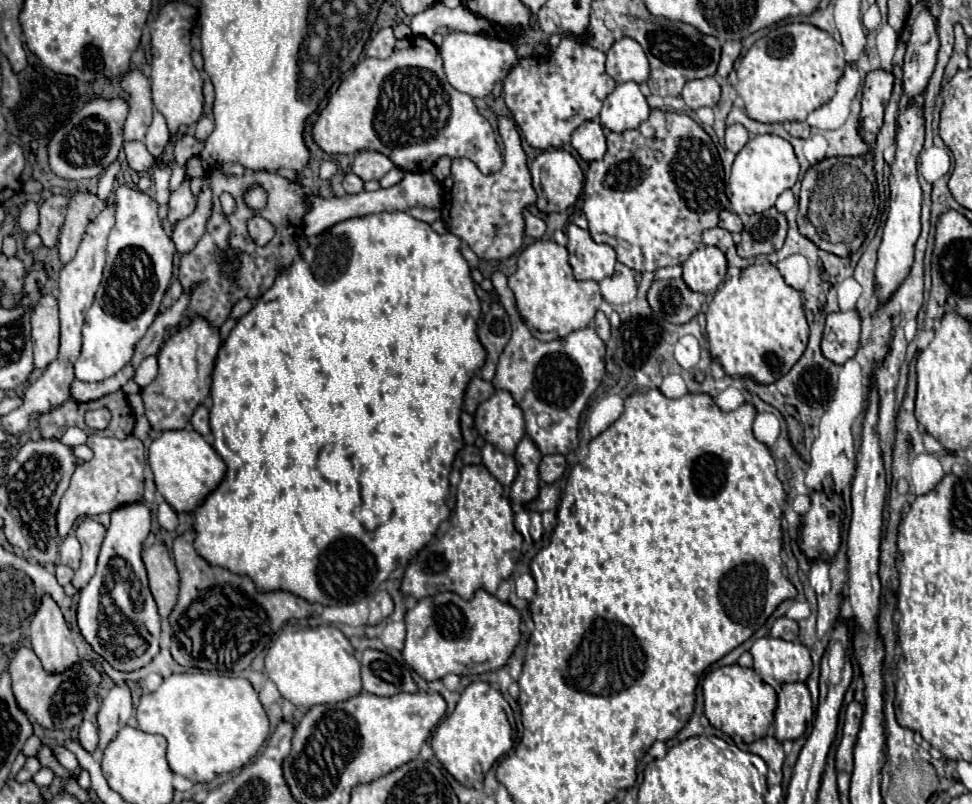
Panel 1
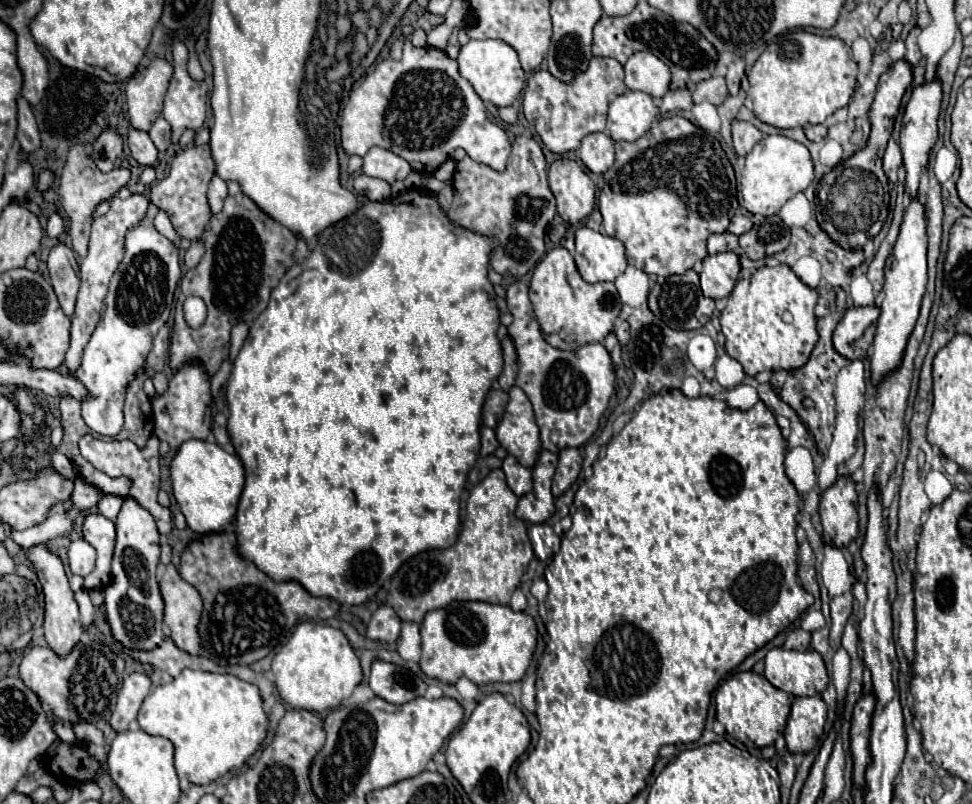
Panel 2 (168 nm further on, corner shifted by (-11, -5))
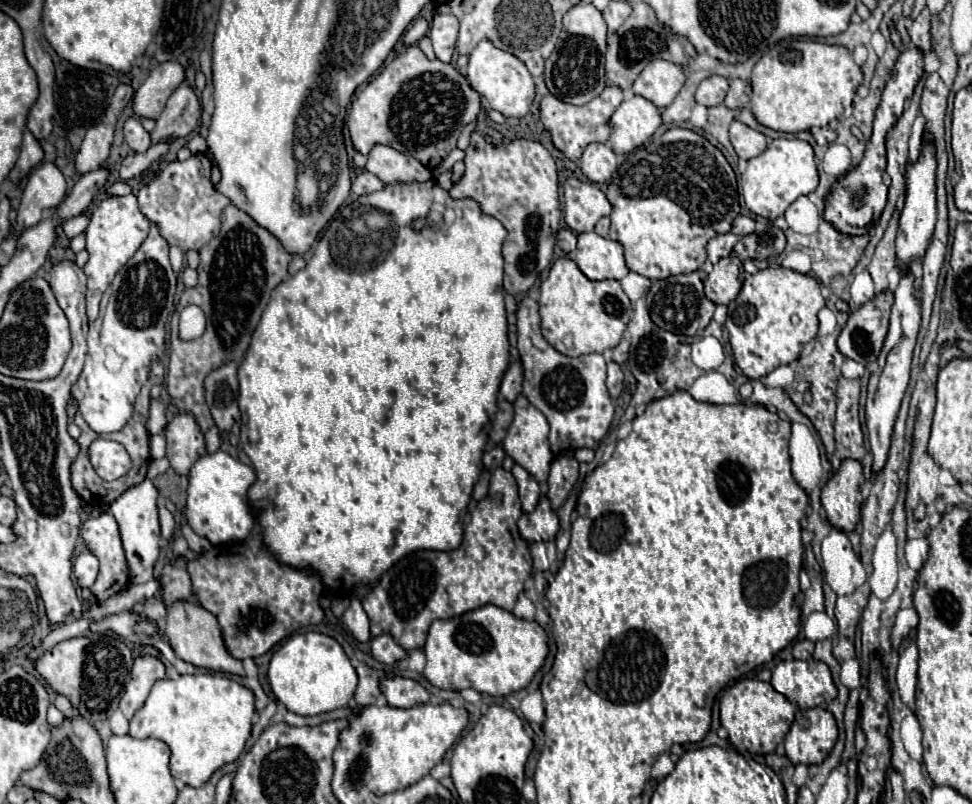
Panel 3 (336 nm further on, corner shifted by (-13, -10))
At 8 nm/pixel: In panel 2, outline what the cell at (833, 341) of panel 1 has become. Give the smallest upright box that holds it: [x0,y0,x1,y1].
[833,306,881,360]

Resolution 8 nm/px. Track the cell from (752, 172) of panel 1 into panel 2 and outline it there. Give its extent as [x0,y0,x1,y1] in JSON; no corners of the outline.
[741,136,815,216]

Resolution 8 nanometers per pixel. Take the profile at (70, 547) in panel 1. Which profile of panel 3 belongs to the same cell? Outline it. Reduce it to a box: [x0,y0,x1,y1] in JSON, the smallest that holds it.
[73,551,99,587]

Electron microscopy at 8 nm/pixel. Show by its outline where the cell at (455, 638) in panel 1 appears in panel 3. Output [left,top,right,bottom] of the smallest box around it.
[423,605,547,697]

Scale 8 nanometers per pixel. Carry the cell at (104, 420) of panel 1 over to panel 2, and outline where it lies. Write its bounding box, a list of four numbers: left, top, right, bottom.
[73,204,181,436]

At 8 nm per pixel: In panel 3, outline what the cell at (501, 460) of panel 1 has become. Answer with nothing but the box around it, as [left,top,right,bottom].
[511,465,541,511]

